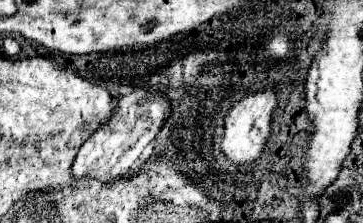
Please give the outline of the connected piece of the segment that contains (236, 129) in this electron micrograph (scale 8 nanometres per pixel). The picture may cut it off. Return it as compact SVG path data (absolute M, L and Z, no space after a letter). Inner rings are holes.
M265 89L259 93L245 95L241 101L233 103L229 111L225 113L225 123L223 123L223 139L221 139L221 151L225 151L229 161L235 161L237 165L241 163L253 163L261 157L269 143L271 135L271 119L279 107L277 101L277 91L275 89Z

